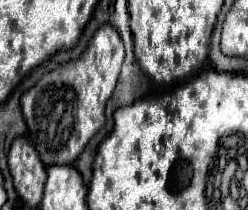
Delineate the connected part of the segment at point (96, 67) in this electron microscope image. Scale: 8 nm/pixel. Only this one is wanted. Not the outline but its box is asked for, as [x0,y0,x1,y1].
[21,24,125,166]

